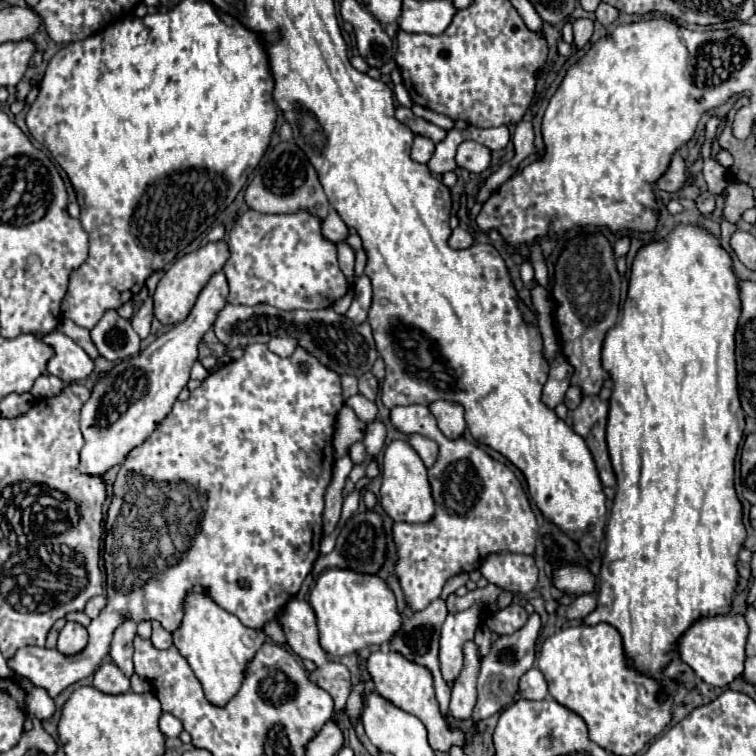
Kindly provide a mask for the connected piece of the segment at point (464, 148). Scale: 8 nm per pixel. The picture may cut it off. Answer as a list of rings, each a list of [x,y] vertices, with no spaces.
[[[463,141],[457,147],[455,161],[469,173],[483,173],[491,163],[491,151],[477,141]]]

